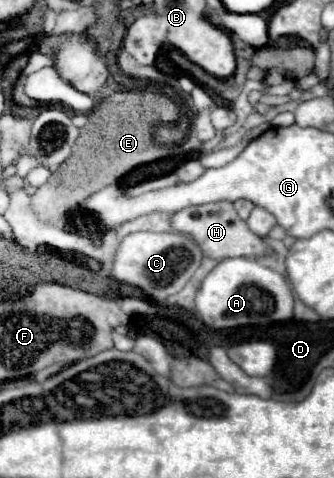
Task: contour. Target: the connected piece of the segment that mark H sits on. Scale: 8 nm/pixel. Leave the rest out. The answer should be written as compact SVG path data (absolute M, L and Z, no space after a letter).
M213 202L213 204L201 204L201 206L189 206L179 212L171 214L171 230L179 234L189 234L195 244L201 248L205 258L213 260L225 260L225 258L257 258L257 256L269 256L273 254L271 248L265 244L263 238L253 234L245 220L237 216L237 210L233 202Z

